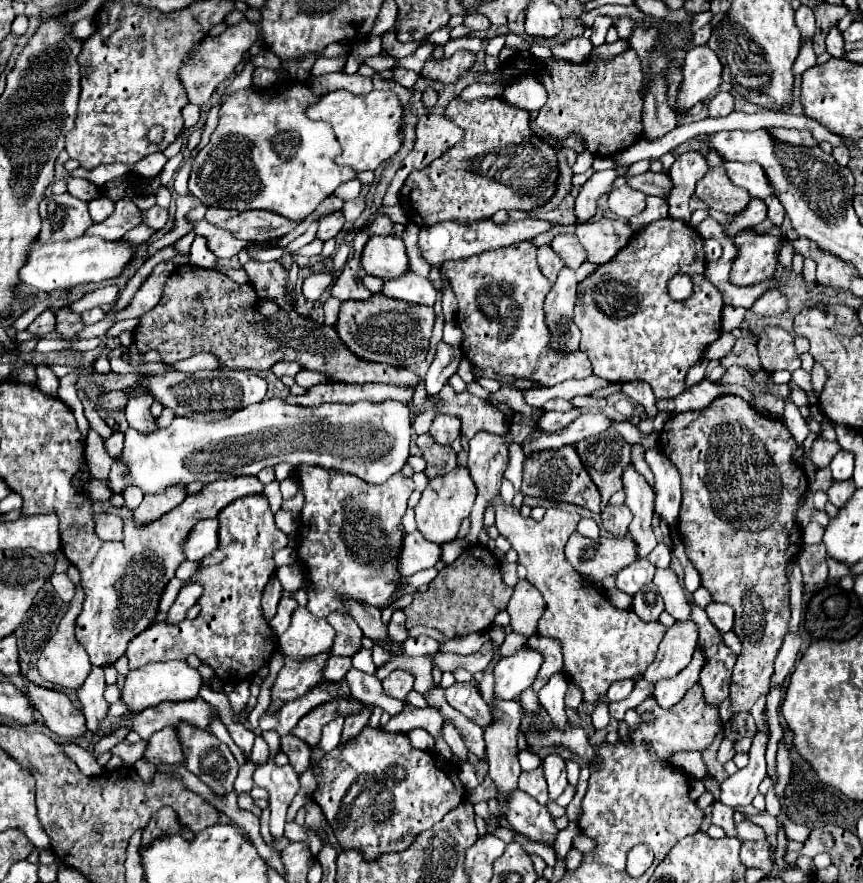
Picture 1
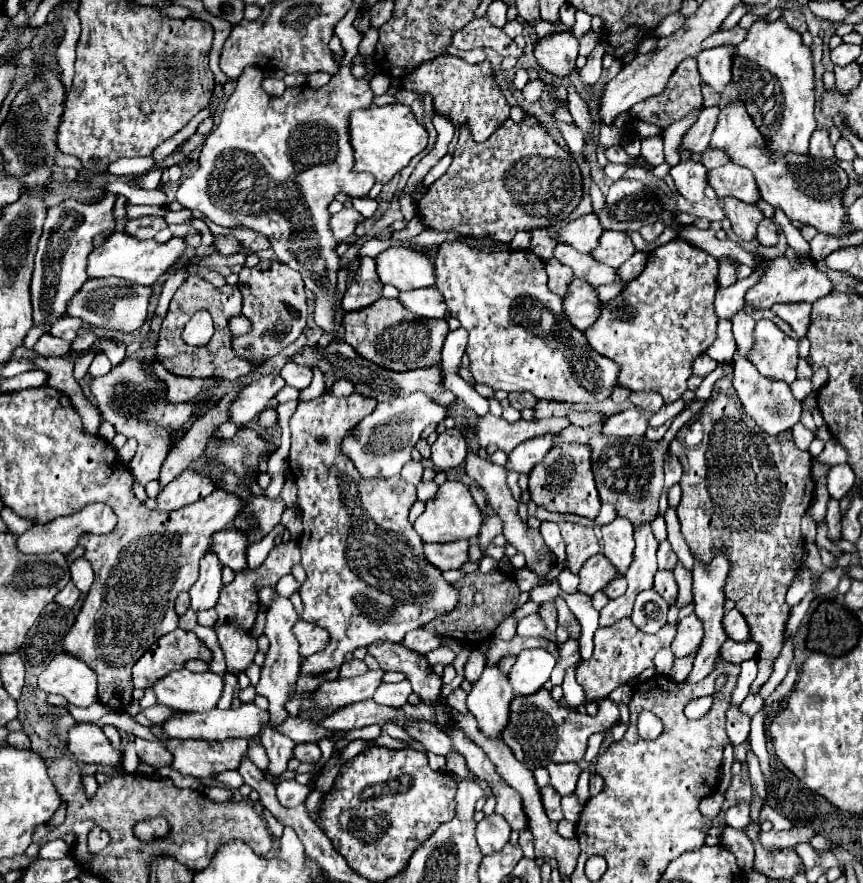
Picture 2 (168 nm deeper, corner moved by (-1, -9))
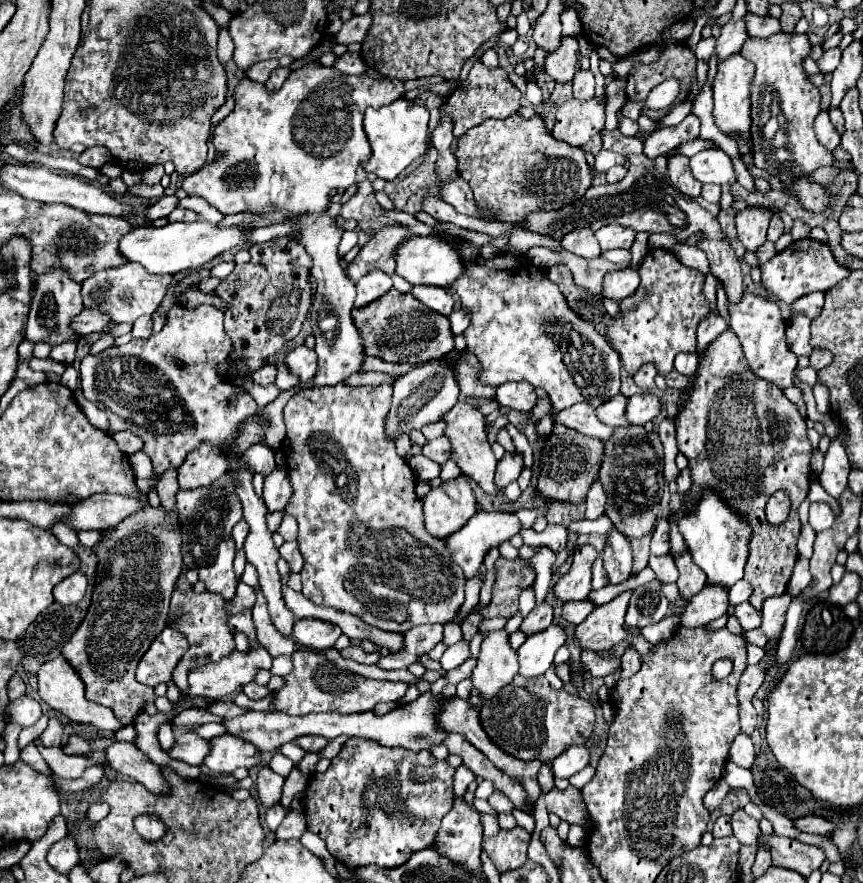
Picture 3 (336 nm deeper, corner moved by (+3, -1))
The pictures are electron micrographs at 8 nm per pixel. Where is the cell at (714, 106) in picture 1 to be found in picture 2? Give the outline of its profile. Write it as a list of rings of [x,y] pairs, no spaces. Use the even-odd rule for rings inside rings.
[[[706,107],[702,109],[698,121],[686,131],[686,135],[682,137],[682,143],[678,149],[686,149],[694,155],[700,155],[708,143],[710,143],[710,135],[714,131],[714,125],[716,125],[716,119],[718,119],[718,111],[720,107]]]

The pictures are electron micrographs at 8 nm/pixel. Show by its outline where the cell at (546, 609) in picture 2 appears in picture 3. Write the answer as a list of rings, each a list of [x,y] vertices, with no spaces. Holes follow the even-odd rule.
[[[578,545],[570,571],[554,585],[554,597],[562,603],[586,599],[592,589],[610,585],[608,575],[602,567],[602,557],[592,545]],[[596,561],[596,563],[594,563]],[[594,565],[594,567],[592,567]]]

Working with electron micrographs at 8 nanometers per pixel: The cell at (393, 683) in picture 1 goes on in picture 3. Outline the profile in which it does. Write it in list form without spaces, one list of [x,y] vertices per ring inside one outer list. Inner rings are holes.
[[[298,651],[292,655],[294,669],[290,675],[286,675],[286,685],[276,691],[276,701],[270,709],[278,709],[288,715],[308,715],[318,711],[336,711],[336,713],[360,713],[360,711],[372,711],[376,703],[396,703],[404,697],[408,683],[404,681],[378,681],[378,679],[366,679],[354,673],[344,673],[344,669],[336,667],[334,663],[326,661],[316,651]]]

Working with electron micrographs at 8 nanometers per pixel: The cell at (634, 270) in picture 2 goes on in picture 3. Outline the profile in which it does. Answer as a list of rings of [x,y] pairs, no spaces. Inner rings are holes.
[[[611,249],[602,253],[602,256],[608,261],[618,264],[618,263],[628,263],[631,261],[630,250],[626,249]]]

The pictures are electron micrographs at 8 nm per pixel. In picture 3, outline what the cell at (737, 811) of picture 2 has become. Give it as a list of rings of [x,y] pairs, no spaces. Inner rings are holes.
[[[742,809],[732,813],[732,829],[734,829],[734,837],[742,845],[758,845],[758,837],[760,837],[758,821],[748,817]]]

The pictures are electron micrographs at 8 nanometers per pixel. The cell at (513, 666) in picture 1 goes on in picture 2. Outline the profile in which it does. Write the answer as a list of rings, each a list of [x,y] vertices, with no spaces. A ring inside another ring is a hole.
[[[524,649],[510,671],[514,693],[516,695],[536,693],[550,679],[554,663],[556,663],[554,657],[546,649]]]

